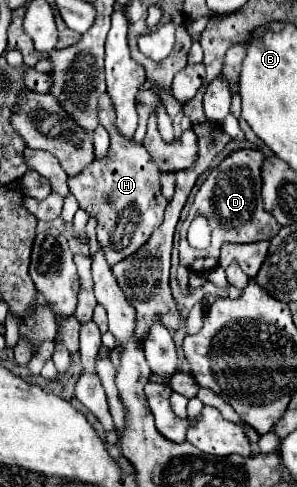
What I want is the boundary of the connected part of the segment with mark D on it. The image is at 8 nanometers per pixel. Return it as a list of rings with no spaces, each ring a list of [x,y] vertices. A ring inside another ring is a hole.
[[[238,149],[238,151],[232,151],[228,157],[224,157],[210,171],[206,181],[198,189],[198,193],[194,197],[194,203],[192,203],[192,209],[190,209],[186,221],[182,223],[182,229],[180,229],[180,263],[182,265],[188,265],[196,273],[204,273],[204,271],[210,271],[218,265],[220,245],[224,241],[256,243],[256,241],[270,241],[272,237],[276,237],[276,233],[280,231],[280,225],[272,217],[272,213],[268,213],[264,209],[262,199],[260,199],[260,187],[262,187],[260,163],[262,161],[264,161],[262,151],[258,151],[258,149]],[[198,213],[206,215],[210,219],[210,225],[212,225],[212,241],[202,251],[194,249],[186,243],[186,229]]]

